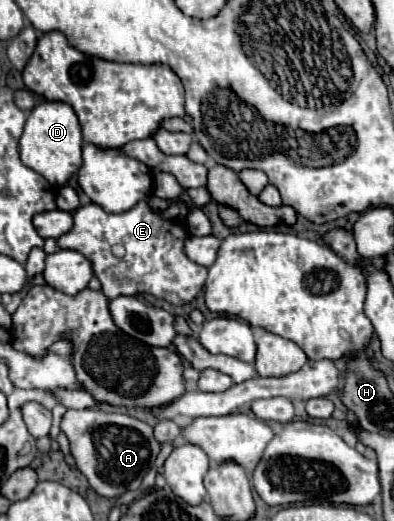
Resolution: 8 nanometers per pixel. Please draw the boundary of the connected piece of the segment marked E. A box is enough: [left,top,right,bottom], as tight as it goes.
[57,200,207,306]

